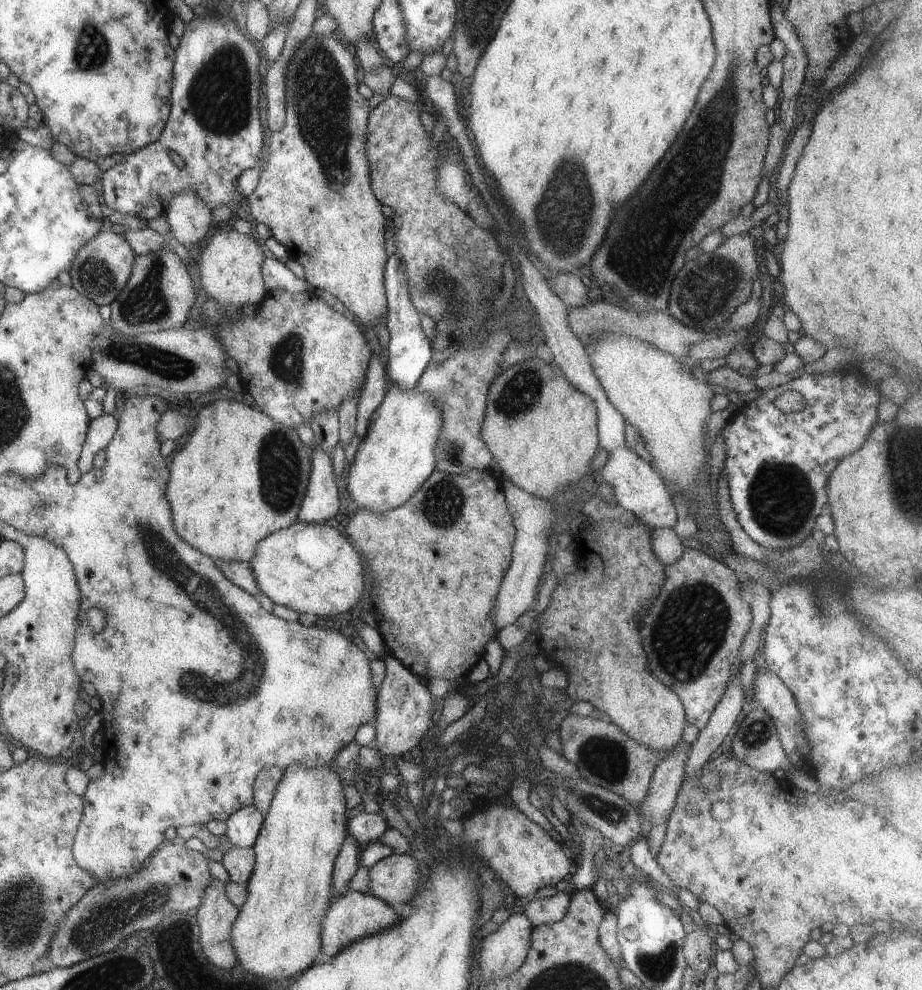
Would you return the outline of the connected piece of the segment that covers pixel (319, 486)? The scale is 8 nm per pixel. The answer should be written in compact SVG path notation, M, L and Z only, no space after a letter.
M323 450L311 452L311 470L306 492L297 516L304 523L324 523L339 508L339 492L335 486L332 460Z

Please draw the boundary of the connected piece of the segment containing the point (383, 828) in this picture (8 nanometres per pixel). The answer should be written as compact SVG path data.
M362 810L347 819L347 826L360 851L371 841L382 838L388 830L388 825L380 813L367 814Z

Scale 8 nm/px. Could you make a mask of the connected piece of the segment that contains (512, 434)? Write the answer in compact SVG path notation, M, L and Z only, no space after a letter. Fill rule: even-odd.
M536 357L514 363L490 383L485 398L487 407L480 431L481 440L500 473L505 474L515 487L539 499L554 500L568 486L573 484L576 487L584 479L591 479L589 464L599 450L597 408L589 396L581 394L567 382L554 363Z

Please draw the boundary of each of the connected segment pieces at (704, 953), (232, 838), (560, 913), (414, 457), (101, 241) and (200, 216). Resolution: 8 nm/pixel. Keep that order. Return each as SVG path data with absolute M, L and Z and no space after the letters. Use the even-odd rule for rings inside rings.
M695 929L683 936L682 950L686 966L694 973L705 974L711 964L711 938L703 930Z
M247 806L238 809L236 812L233 812L225 821L225 836L228 838L228 841L231 845L239 848L252 848L253 844L259 834L261 829L261 824L263 822L264 816L255 810L254 806Z
M558 889L555 896L549 898L530 898L522 914L529 920L532 928L558 922L565 916L569 900L570 896Z
M391 384L381 404L371 414L367 434L363 440L360 440L353 462L347 464L349 467L345 478L347 498L353 501L357 508L368 509L375 513L385 513L404 504L425 478L435 470L437 464L435 444L441 426L443 426L441 408L431 394L425 393L425 390L415 390L415 386L401 390L395 384Z
M97 232L89 238L80 250L77 250L71 267L67 272L71 277L71 284L78 294L93 302L97 307L109 305L131 274L131 264L134 253L121 235L111 232Z
M193 190L173 194L165 212L170 236L186 249L202 238L208 238L212 224L211 210Z

